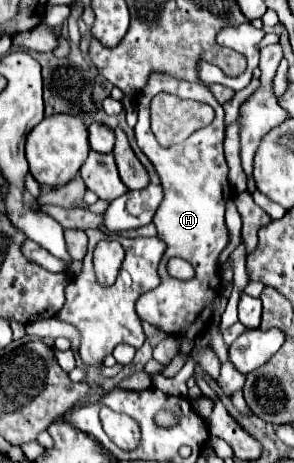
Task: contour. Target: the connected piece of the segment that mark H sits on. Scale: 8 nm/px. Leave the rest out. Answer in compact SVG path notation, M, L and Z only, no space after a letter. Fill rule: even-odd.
M150 75L148 85L140 91L136 103L138 103L138 123L134 127L136 141L138 141L138 147L146 153L146 157L154 163L154 167L160 175L162 187L164 187L164 201L154 215L154 225L158 229L158 239L162 239L166 243L166 251L164 251L160 267L158 267L162 281L156 289L140 295L140 299L136 303L136 311L142 321L148 321L156 329L160 329L168 335L178 335L178 337L194 341L196 337L200 337L206 331L206 327L210 323L208 319L204 321L200 317L204 313L208 313L214 295L218 295L218 291L220 291L222 277L220 277L218 257L230 241L230 233L224 223L226 201L220 197L220 177L228 177L228 165L226 165L224 149L222 149L224 111L206 87L188 83L188 81L180 81L170 75L168 77L166 75ZM162 91L178 95L180 99L194 99L194 101L212 105L216 111L214 121L208 127L190 135L180 145L160 147L160 143L156 141L156 137L150 129L150 101L154 95L158 95ZM172 257L186 259L194 267L196 275L188 281L170 277L166 273L166 263Z

